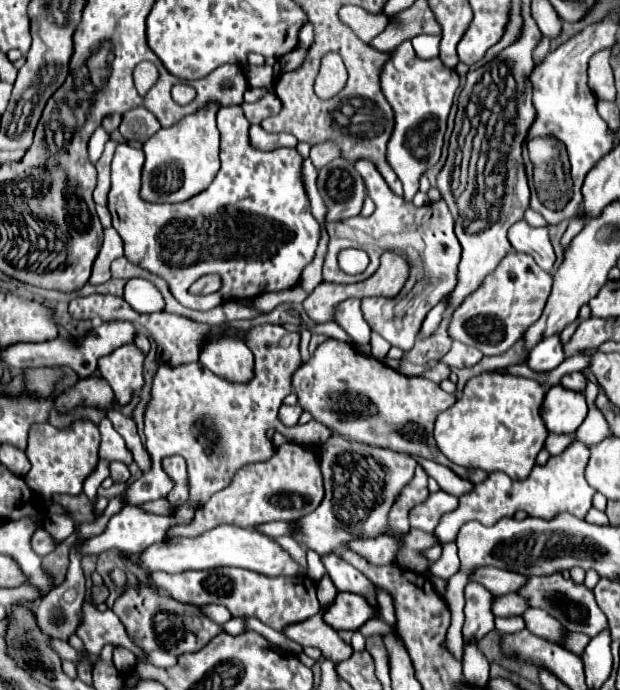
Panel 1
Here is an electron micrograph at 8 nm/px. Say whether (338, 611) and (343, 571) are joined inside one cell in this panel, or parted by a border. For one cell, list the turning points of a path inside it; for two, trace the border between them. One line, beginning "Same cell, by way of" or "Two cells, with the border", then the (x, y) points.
Two cells, with the border (338, 592), (354, 592), (355, 594), (360, 594), (361, 596), (364, 596), (370, 603), (372, 603), (374, 607), (377, 608)

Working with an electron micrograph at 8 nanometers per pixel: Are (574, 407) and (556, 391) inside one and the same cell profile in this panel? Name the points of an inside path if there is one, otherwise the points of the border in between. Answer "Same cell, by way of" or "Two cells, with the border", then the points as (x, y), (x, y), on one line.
Same cell, by way of (565, 399)

